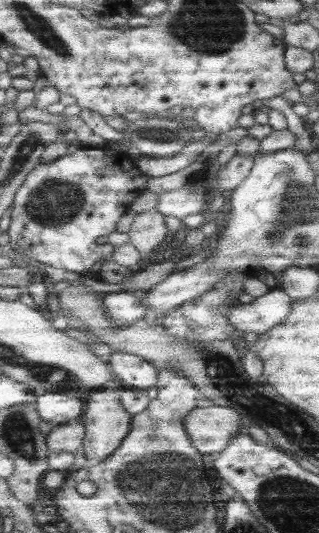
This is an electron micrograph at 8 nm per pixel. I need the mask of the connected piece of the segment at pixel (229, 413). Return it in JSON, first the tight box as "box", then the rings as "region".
{"box":[184,405,244,457],"region":[[[218,405],[196,407],[184,421],[193,445],[209,457],[224,451],[244,430],[237,409]]]}

